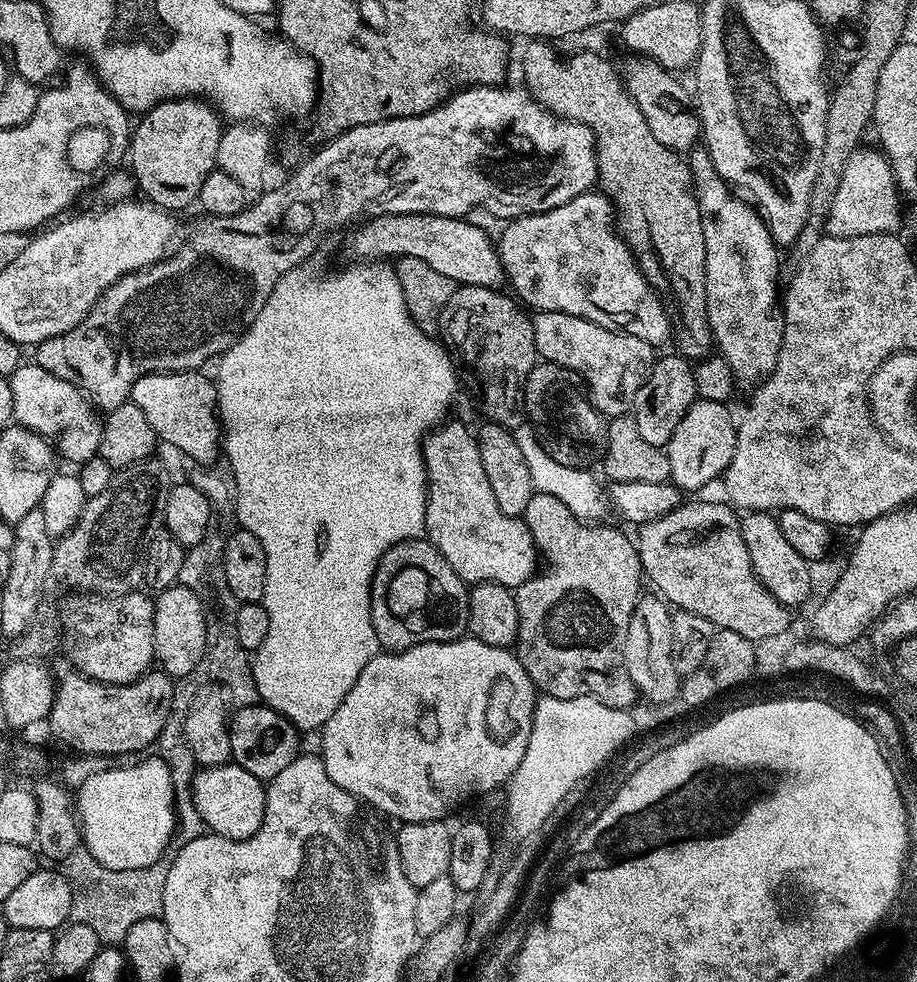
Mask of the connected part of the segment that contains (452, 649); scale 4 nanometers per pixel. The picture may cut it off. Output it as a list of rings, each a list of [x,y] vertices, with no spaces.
[[[461,638],[450,642],[419,644],[406,649],[405,652],[385,651],[374,657],[366,666],[366,670],[362,670],[362,674],[358,674],[358,682],[354,682],[354,686],[350,686],[350,694],[342,698],[342,706],[338,706],[334,714],[330,714],[322,729],[324,741],[321,742],[319,751],[326,766],[326,774],[330,774],[330,778],[334,778],[334,782],[338,782],[342,790],[355,796],[357,801],[365,805],[373,804],[368,806],[377,813],[385,812],[388,816],[397,816],[397,821],[400,822],[444,820],[447,812],[454,811],[459,804],[466,803],[471,796],[480,796],[483,792],[494,791],[495,788],[503,789],[507,785],[514,770],[518,770],[518,762],[522,762],[522,754],[526,754],[537,699],[538,689],[532,685],[532,680],[526,674],[519,655],[506,648],[490,646],[481,640]]]

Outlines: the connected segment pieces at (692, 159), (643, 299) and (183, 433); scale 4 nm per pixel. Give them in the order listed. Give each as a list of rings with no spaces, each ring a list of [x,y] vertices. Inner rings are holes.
[[[707,148],[691,149],[687,161],[700,202],[706,250],[706,310],[712,339],[719,355],[730,362],[730,370],[737,381],[741,385],[755,385],[774,370],[784,337],[778,292],[776,296],[781,249],[759,211],[729,188],[718,170],[714,170]]]
[[[599,190],[583,192],[578,198],[554,210],[535,212],[529,216],[520,216],[517,220],[507,221],[503,228],[504,233],[501,234],[500,240],[498,236],[498,251],[504,274],[510,288],[512,284],[511,291],[529,309],[536,312],[574,314],[606,330],[642,338],[642,342],[653,346],[659,346],[670,340],[674,324],[666,311],[666,305],[660,293],[648,285],[648,279],[644,277],[640,265],[632,257],[628,243],[617,232],[614,223],[614,205],[603,192]]]
[[[200,370],[190,372],[152,372],[149,376],[138,378],[132,387],[131,403],[146,414],[150,426],[154,426],[157,437],[161,441],[178,446],[181,450],[197,460],[201,466],[212,466],[216,459],[222,456],[222,425],[218,415],[218,401],[216,399],[216,386],[211,379],[204,377]]]

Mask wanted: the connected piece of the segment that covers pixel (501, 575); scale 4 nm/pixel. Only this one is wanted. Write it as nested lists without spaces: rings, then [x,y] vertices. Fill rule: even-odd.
[[[451,420],[433,428],[424,441],[424,465],[428,475],[428,501],[424,523],[426,539],[440,551],[446,562],[450,562],[454,574],[461,576],[469,585],[501,584],[515,590],[538,571],[536,544],[532,541],[530,530],[523,519],[507,516],[502,514],[502,510],[498,510],[494,490],[490,490],[486,470],[482,470],[482,454],[476,445],[473,429]]]

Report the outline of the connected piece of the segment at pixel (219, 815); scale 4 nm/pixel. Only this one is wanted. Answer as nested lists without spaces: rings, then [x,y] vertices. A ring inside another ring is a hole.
[[[234,762],[219,764],[213,768],[201,767],[200,773],[192,780],[192,804],[200,815],[209,833],[230,838],[245,840],[250,838],[262,826],[266,814],[265,781],[258,779],[250,770],[242,770]]]

